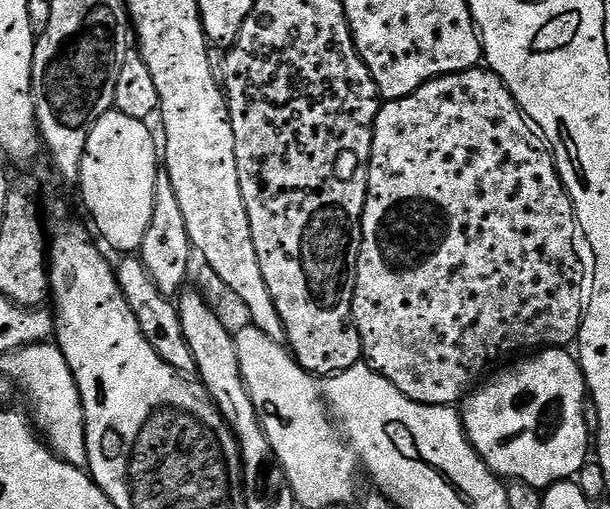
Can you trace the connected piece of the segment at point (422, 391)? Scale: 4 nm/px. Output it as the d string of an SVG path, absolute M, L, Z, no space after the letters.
M473 69L471 71L459 71L456 75L442 75L439 79L432 79L428 83L423 83L417 91L406 97L387 100L381 106L376 118L376 124L372 127L372 156L368 162L368 196L364 206L364 215L360 219L360 256L356 262L356 288L352 294L352 320L356 323L360 340L364 346L363 358L369 367L374 368L382 377L386 377L386 381L393 383L403 395L410 397L415 403L425 403L431 407L451 407L459 404L489 374L487 371L495 363L500 363L503 359L518 354L519 351L532 353L537 349L547 349L549 347L564 349L575 344L580 333L580 322L584 319L586 307L584 267L579 261L579 253L576 252L576 239L578 240L576 212L572 209L572 198L568 196L568 191L556 171L556 160L552 158L552 152L548 144L545 143L544 136L528 122L528 117L517 105L516 98L509 93L508 87L492 70Z

